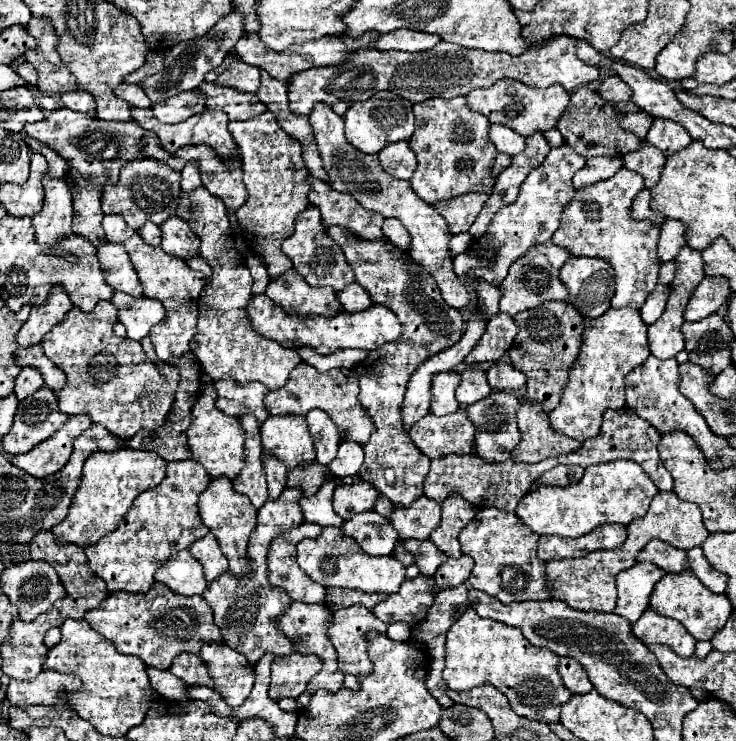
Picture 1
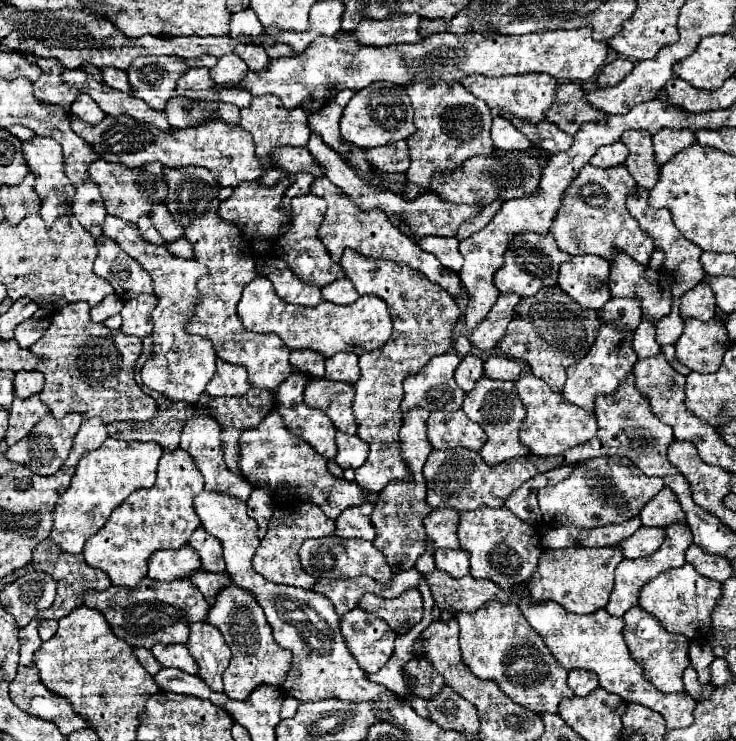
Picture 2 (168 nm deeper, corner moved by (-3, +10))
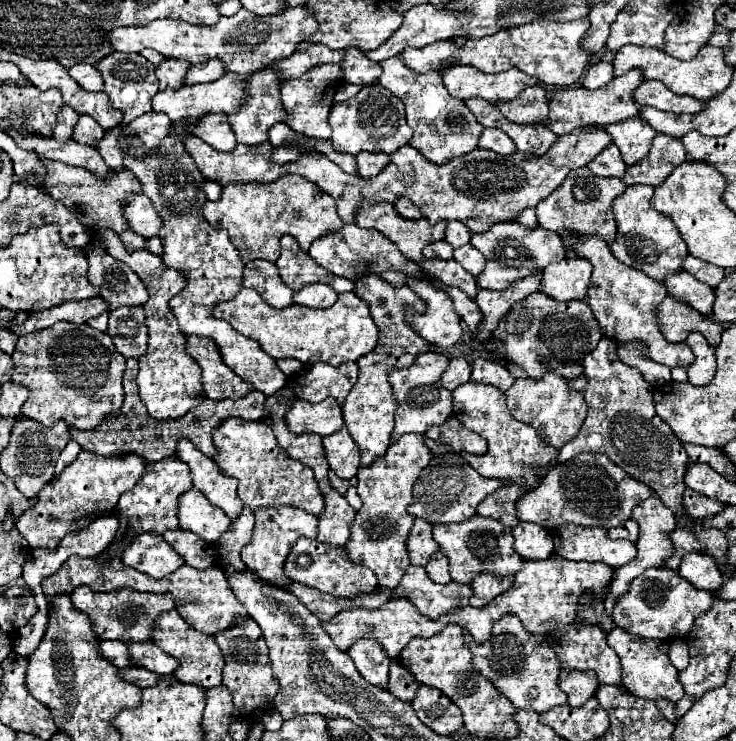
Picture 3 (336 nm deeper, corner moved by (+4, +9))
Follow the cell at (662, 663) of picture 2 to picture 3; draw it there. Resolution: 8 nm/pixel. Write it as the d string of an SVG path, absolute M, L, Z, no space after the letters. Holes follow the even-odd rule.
M614 627L608 633L608 645L618 653L620 663L622 663L622 681L628 693L644 699L670 699L670 701L680 701L684 695L684 687L680 687L678 681L678 671L672 667L668 659L668 641L656 643L656 639L640 639L638 635L628 635L628 631L618 631Z

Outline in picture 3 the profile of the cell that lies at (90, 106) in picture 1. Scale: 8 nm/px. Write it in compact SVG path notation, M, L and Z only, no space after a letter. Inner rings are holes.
M80 115L78 117L78 123L74 127L74 139L78 143L84 143L84 145L94 145L100 137L104 135L104 129L96 123L96 119L92 119L90 115Z

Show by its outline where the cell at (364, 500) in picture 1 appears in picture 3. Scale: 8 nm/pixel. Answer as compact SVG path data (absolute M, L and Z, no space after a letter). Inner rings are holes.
M230 417L214 431L214 445L220 451L214 457L216 465L224 475L236 477L240 481L238 497L246 507L256 511L260 507L292 505L314 515L324 511L324 497L316 483L314 471L308 465L290 459L276 443L276 437L266 423Z

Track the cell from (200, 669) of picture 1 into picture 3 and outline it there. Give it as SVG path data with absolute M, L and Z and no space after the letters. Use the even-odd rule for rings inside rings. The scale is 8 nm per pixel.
M152 641L132 643L128 647L130 647L132 663L136 663L138 667L144 667L148 671L170 675L176 671L176 667L180 667L180 663L176 663L176 659L172 659L172 655L168 655L166 651L160 651L160 647L156 647Z

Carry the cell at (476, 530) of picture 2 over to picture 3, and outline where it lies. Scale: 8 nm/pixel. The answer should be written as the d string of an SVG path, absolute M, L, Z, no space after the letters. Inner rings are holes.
M476 515L464 523L436 525L434 539L440 545L442 553L450 559L450 575L458 583L470 583L480 573L490 573L494 577L514 575L524 563L524 559L514 551L512 529L504 527L498 519Z

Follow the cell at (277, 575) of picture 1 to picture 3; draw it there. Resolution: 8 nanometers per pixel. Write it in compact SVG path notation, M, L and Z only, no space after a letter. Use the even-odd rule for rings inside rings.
M262 507L262 509L256 509L254 513L256 513L254 535L250 543L244 545L240 557L250 571L256 571L260 575L260 579L276 587L286 587L288 583L294 583L294 581L284 575L284 561L298 537L318 535L318 517L298 507Z

